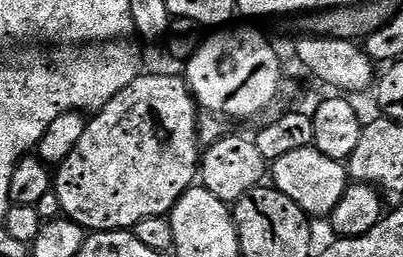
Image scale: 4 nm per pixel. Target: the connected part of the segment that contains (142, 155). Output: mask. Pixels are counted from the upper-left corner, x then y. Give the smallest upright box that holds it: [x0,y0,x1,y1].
[53,75,201,231]

